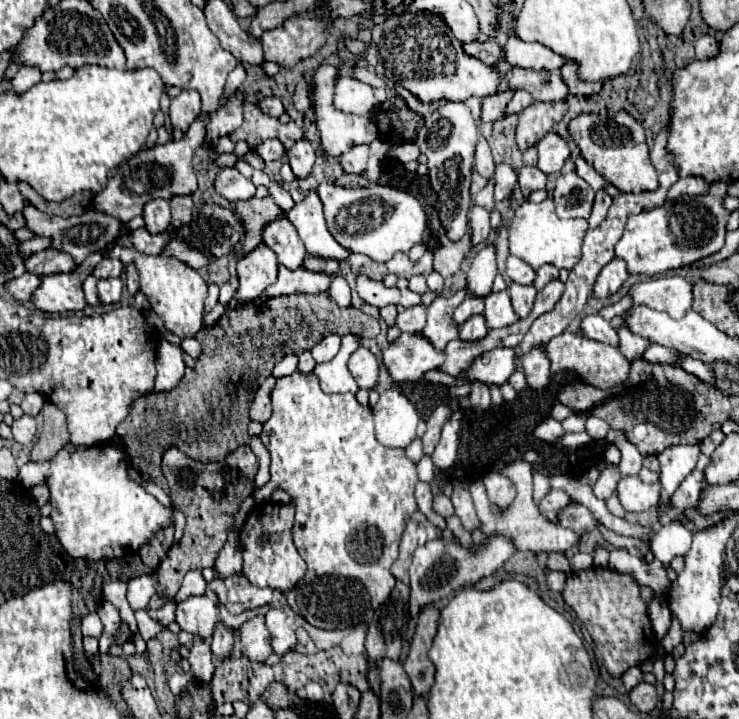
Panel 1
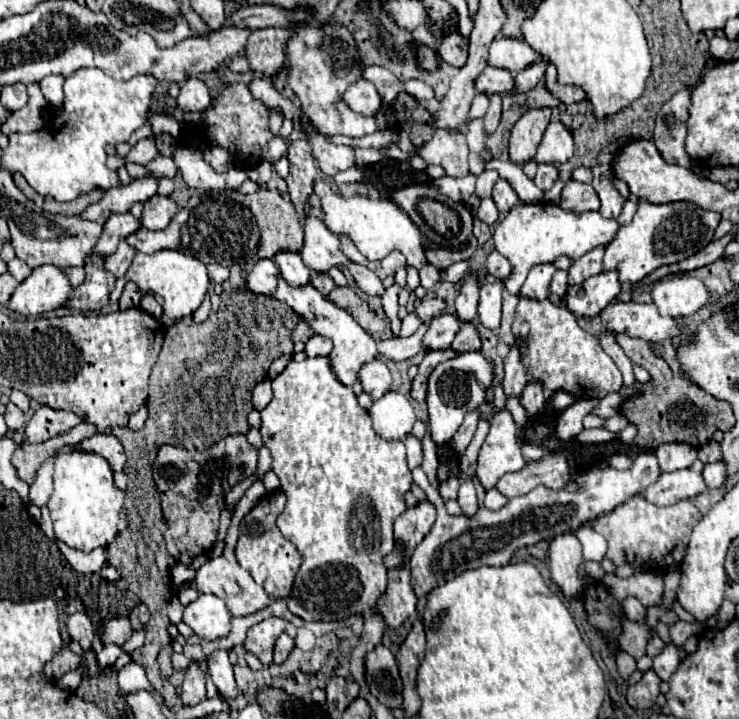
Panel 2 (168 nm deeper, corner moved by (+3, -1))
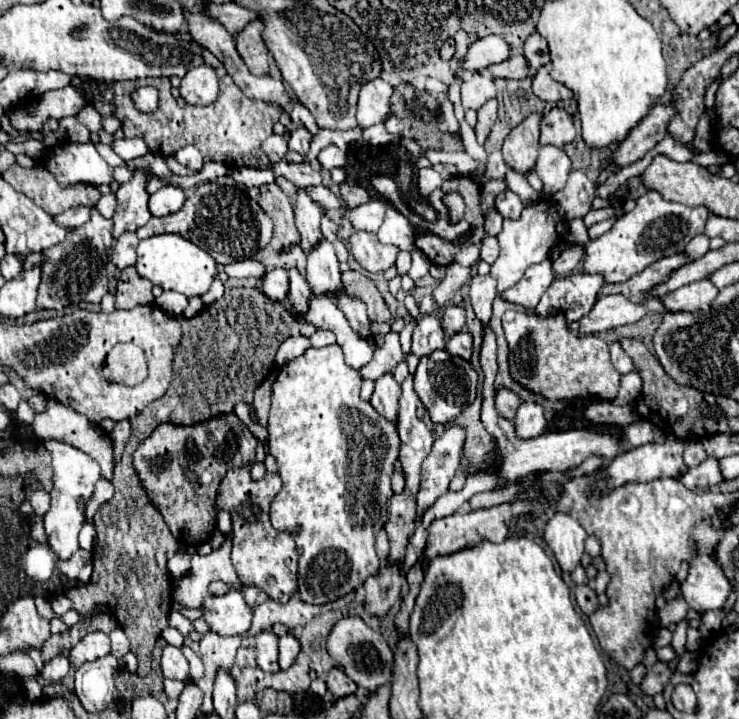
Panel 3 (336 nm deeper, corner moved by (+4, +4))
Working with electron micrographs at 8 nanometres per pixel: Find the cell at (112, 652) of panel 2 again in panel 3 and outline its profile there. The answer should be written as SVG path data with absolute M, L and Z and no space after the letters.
M92 631L92 633L86 633L84 639L80 639L78 645L74 645L68 651L68 659L70 659L70 665L74 669L78 669L82 663L94 661L94 659L104 657L108 653L110 653L110 639L108 639L108 635L102 633L102 631Z

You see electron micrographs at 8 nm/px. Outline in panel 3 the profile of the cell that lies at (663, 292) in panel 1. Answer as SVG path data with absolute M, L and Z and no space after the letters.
M700 279L700 281L688 283L672 293L668 293L662 299L662 303L670 311L696 313L696 311L708 311L712 301L716 299L716 295L718 295L718 289L708 279Z

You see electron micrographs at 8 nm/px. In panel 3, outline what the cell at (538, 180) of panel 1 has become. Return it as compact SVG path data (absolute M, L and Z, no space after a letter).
M554 145L540 147L536 173L540 175L540 179L544 183L544 191L548 195L554 195L560 189L564 189L568 173L570 173L570 165L572 163L570 163L568 155L564 153L564 149L554 147Z

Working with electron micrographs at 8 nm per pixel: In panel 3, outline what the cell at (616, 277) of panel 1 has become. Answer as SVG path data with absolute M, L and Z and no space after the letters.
M588 273L560 277L546 289L534 313L546 315L548 307L556 307L556 311L564 315L566 321L578 321L580 317L584 317L584 313L588 313L588 309L592 309L598 297L598 289L602 285L604 285L602 277Z

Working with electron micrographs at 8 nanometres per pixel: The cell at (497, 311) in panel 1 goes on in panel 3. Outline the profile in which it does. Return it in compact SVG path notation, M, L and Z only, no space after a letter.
M476 275L470 281L470 301L476 317L482 323L490 321L492 315L492 301L496 299L496 281L492 281L490 275Z

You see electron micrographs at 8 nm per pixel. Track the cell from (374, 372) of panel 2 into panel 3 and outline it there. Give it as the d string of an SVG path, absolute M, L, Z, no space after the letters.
M386 373L376 381L376 389L374 389L370 403L382 417L386 417L390 423L396 423L400 393L402 389L396 383L396 379L390 373Z

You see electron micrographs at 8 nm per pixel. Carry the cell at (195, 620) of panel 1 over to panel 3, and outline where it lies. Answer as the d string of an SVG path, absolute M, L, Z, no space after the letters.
M230 589L220 597L208 597L202 607L206 609L204 619L210 623L214 633L244 635L252 625L252 607L236 589Z

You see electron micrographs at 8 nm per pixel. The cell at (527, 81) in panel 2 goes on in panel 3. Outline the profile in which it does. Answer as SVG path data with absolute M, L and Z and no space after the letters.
M532 33L532 35L528 37L528 41L524 43L524 55L526 55L526 59L528 59L528 63L530 63L530 67L532 67L534 71L540 69L542 65L550 63L548 43L546 43L544 37L538 35L538 33Z

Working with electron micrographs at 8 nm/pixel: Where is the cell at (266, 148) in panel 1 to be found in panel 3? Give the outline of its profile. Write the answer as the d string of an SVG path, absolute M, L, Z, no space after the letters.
M270 135L268 139L264 139L262 143L262 149L266 153L266 157L272 161L272 163L278 163L284 159L288 147L286 147L286 139L282 135Z

